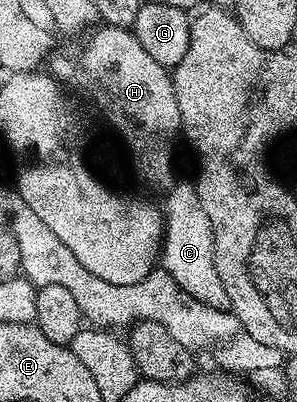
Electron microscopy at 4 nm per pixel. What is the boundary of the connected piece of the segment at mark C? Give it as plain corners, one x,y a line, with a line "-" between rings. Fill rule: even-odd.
194,181
178,182
166,191
165,237
161,242
162,269
167,270
177,285
193,296
193,300
201,300
201,304
214,310
230,311
229,292
225,292
225,284
221,284
221,276
217,276
213,224
209,224
209,212
205,212
201,206
201,196
197,196

